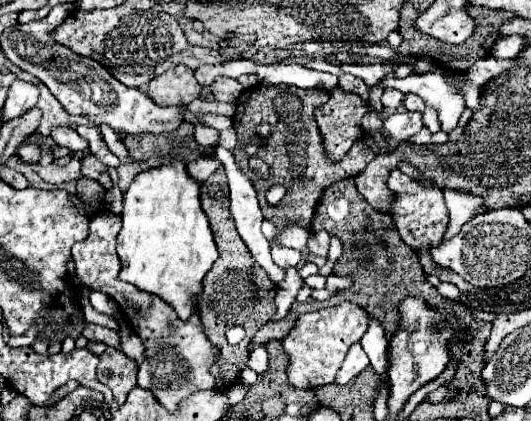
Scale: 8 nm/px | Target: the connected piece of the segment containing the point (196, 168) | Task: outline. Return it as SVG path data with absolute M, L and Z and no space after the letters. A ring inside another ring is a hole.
M206 155L206 157L198 157L198 159L194 159L194 161L190 161L188 163L188 173L196 179L196 181L200 181L200 183L204 183L216 169L220 169L222 167L222 163L214 157L214 155Z

